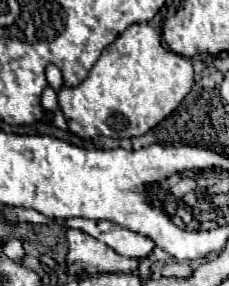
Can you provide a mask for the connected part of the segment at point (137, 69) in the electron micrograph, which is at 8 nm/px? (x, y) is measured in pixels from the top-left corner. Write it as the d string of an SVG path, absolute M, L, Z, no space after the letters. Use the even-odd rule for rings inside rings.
M147 22L129 26L93 64L85 82L59 90L59 108L69 130L79 138L135 138L163 122L191 92L193 66L189 58L165 48L161 34Z

